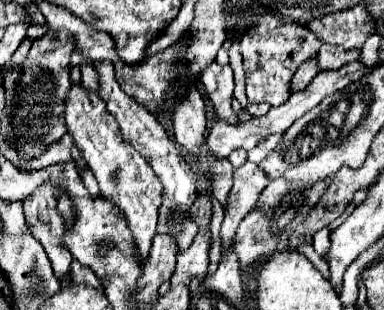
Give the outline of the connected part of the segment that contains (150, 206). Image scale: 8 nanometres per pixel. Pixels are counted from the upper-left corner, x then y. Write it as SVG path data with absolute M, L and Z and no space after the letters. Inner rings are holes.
M72 84L64 106L66 132L72 136L74 146L82 152L88 168L94 172L102 196L106 196L126 216L128 226L136 238L140 256L148 260L150 242L156 234L158 208L164 188L160 186L152 166L148 166L148 160L142 154L136 154L136 150L120 138L120 128L116 126L116 120L106 112L106 106L104 102L100 102L100 96L96 92L88 92L82 84ZM114 172L118 174L116 186L112 182Z

